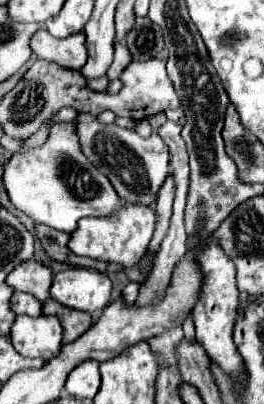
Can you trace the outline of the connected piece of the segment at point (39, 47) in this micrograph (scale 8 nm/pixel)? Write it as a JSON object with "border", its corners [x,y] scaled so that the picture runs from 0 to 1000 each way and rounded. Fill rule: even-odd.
{"border":[[[159,69],[121,89],[114,114],[129,134],[159,149],[212,153],[265,173],[303,173],[326,158],[318,104],[326,104],[326,89],[311,79],[227,99],[227,94],[205,94],[174,69]]]}

